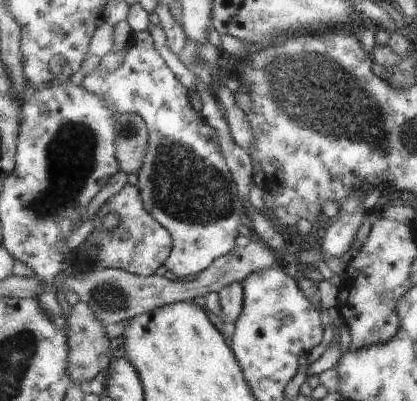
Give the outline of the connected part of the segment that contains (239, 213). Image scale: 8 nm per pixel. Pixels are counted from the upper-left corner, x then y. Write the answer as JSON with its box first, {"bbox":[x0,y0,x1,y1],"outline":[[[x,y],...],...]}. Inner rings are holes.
{"bbox":[82,31,251,277],"outline":[[[133,31],[127,50],[127,57],[125,57],[125,61],[119,69],[109,71],[109,73],[107,73],[107,71],[103,73],[99,70],[92,71],[85,76],[82,85],[85,86],[85,89],[91,91],[91,93],[96,93],[99,97],[103,97],[103,99],[107,101],[107,105],[111,107],[114,112],[134,112],[141,114],[141,117],[144,117],[150,131],[149,149],[144,167],[141,168],[141,171],[138,173],[138,183],[136,186],[140,191],[145,209],[151,213],[155,221],[159,221],[167,231],[171,232],[173,249],[171,255],[167,258],[164,267],[178,277],[191,277],[191,275],[197,275],[197,273],[204,272],[208,266],[213,265],[213,262],[219,260],[220,257],[229,255],[229,253],[234,253],[234,249],[237,247],[235,243],[237,243],[237,237],[239,237],[239,229],[241,229],[241,225],[250,226],[251,217],[249,217],[249,214],[245,211],[245,202],[239,197],[238,185],[235,183],[235,179],[233,179],[232,169],[229,167],[229,164],[222,153],[222,149],[219,147],[219,143],[213,141],[213,135],[218,131],[213,131],[213,129],[209,127],[209,124],[205,123],[205,121],[197,115],[197,111],[193,109],[193,105],[191,105],[191,101],[189,101],[189,95],[187,95],[189,91],[187,91],[187,87],[175,77],[175,73],[169,69],[169,65],[165,63],[165,59],[163,59],[161,53],[157,51],[153,35],[148,31]]]}

